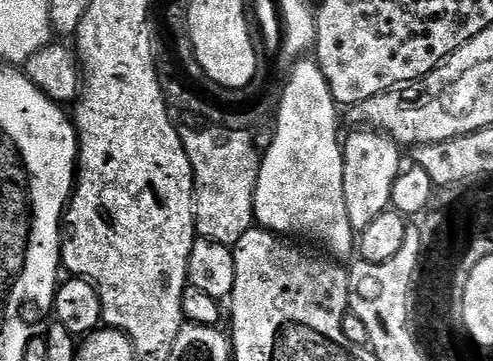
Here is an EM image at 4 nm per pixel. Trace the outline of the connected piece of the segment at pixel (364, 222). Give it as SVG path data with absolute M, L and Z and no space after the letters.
M358 131L345 138L342 146L344 159L344 203L348 207L348 223L356 231L368 227L368 223L390 209L392 183L400 172L398 152L400 146L381 131Z

